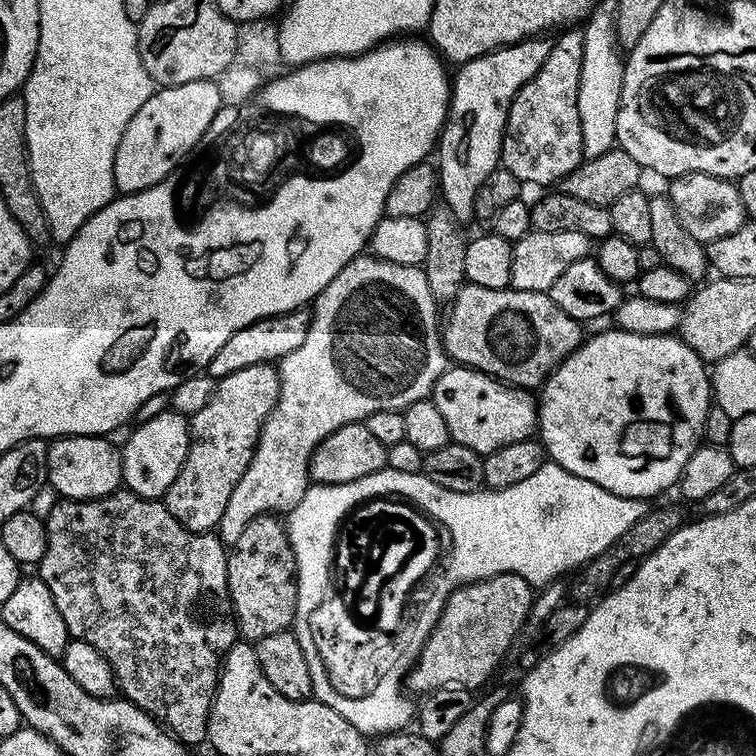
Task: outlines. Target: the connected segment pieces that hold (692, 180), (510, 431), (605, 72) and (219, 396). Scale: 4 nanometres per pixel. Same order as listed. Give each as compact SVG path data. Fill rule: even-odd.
M687 172L684 176L675 177L669 184L672 184L666 189L669 202L674 206L682 226L686 226L686 230L690 230L690 234L694 238L698 238L701 244L707 246L718 238L726 238L726 234L734 234L734 230L738 230L746 223L746 213L744 203L740 198L740 190L733 181L701 172Z
M445 367L430 398L450 429L452 443L470 446L470 450L481 454L529 439L538 428L538 400L529 389L505 384L476 368Z
M597 7L587 17L584 26L584 32L582 31L584 45L578 78L578 122L582 126L582 150L587 159L593 160L609 152L616 144L618 106L622 98L624 81L624 60L616 43L616 21L611 7Z
M272 364L246 366L246 370L237 370L235 374L226 374L216 380L216 390L210 402L202 406L188 421L188 457L178 470L178 478L166 490L162 498L164 505L191 532L211 532L219 525L222 513L226 511L226 502L230 502L230 494L234 494L234 486L238 486L238 478L246 474L246 466L250 466L256 443L260 437L266 418L274 410L280 393L280 373Z

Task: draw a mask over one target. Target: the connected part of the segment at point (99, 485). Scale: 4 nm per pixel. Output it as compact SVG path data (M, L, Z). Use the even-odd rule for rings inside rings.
M57 436L48 445L47 483L65 500L97 500L121 487L120 448L104 436Z

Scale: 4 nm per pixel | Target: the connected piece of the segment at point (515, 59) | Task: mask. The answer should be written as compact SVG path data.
M529 38L519 44L505 44L492 52L466 61L455 69L450 80L448 115L438 137L438 192L443 207L449 208L454 218L470 221L476 214L478 190L490 178L494 169L501 167L500 151L504 141L504 126L508 121L508 107L518 90L542 70L553 50L544 38Z

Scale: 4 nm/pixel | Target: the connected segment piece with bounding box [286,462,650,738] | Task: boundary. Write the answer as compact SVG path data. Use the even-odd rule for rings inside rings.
M546 462L542 470L537 470L531 478L517 482L514 486L506 486L506 490L446 490L446 486L438 486L438 482L425 476L423 471L405 474L402 470L390 467L345 484L313 483L306 490L302 502L298 502L298 506L294 506L286 516L290 546L294 550L298 590L296 618L292 621L290 631L298 638L302 654L306 654L313 697L338 710L338 714L342 714L342 718L346 718L346 722L364 733L365 737L372 738L377 734L407 729L414 720L414 704L407 700L409 697L406 695L404 679L420 656L421 646L434 630L453 589L503 572L513 572L533 586L559 581L563 572L571 573L579 569L614 546L614 542L618 542L622 534L626 534L626 530L630 530L630 526L634 526L634 522L641 520L649 510L647 500L610 494L610 490L602 490L602 486L586 482L586 478L578 478L578 474L570 474L570 470L562 470L562 466L551 462ZM392 497L407 498L424 516L431 518L437 525L446 526L450 530L453 545L447 553L441 576L431 584L424 599L419 599L414 605L416 616L410 619L403 639L407 651L396 664L394 674L390 674L367 699L342 698L324 680L320 656L316 656L316 649L308 635L307 616L309 610L321 600L322 594L330 589L337 535L346 517L367 501Z

